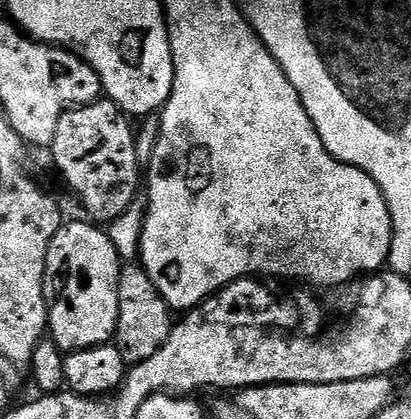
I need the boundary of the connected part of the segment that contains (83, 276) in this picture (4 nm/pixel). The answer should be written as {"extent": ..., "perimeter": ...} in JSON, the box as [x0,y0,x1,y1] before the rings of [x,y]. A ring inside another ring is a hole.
{"extent":[43,222,123,353],"perimeter":[[[62,222],[47,249],[43,277],[45,304],[49,310],[47,331],[62,353],[98,347],[117,334],[119,273],[123,260],[100,226],[84,222]]]}

